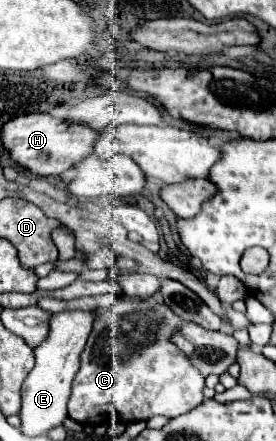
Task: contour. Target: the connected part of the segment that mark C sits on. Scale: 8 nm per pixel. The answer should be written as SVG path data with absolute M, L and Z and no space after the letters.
M114 299L108 309L104 309L96 319L90 339L80 355L80 371L72 383L72 395L68 401L68 417L84 423L96 425L104 415L116 413L124 423L148 421L154 415L178 417L204 401L204 377L192 367L192 363L176 349L170 335L180 327L180 317L170 311L162 301L146 299L142 303L118 301Z

